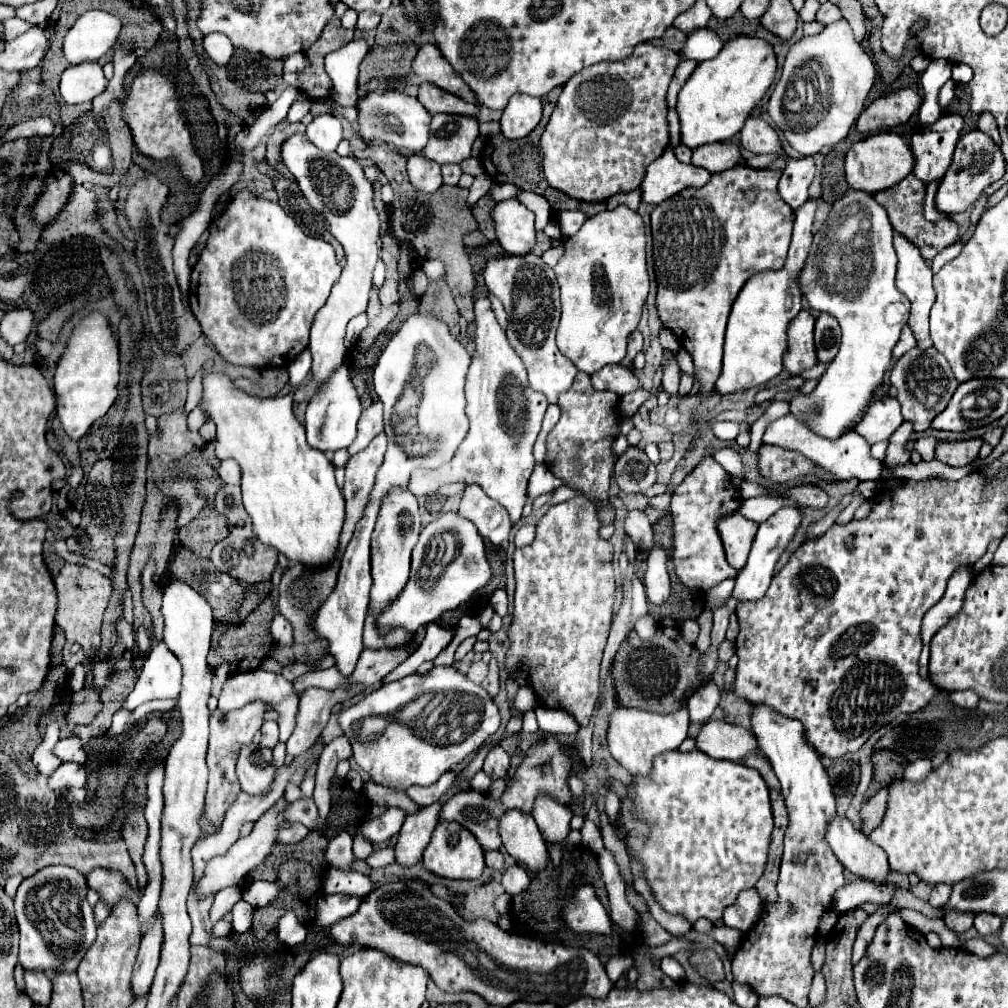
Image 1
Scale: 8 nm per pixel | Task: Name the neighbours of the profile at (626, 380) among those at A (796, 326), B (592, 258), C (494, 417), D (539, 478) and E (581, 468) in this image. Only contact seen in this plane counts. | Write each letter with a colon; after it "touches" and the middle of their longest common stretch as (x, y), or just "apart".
A: apart
B: touches (604, 366)
C: apart
D: apart
E: touches (602, 390)

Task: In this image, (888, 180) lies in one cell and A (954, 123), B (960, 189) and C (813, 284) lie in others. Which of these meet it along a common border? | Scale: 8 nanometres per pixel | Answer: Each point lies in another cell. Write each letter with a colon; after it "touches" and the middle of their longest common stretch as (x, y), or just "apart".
A: touches (914, 158)
B: apart
C: touches (862, 190)

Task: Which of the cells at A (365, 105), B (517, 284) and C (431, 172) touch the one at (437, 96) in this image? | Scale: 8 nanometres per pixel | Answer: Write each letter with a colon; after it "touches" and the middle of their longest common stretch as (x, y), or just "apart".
A: touches (424, 106)
B: apart
C: apart

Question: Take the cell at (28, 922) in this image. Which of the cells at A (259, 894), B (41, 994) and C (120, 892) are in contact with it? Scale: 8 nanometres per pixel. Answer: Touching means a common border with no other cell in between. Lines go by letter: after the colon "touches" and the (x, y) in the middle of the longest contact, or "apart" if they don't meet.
A: apart
B: touches (34, 970)
C: touches (85, 881)

